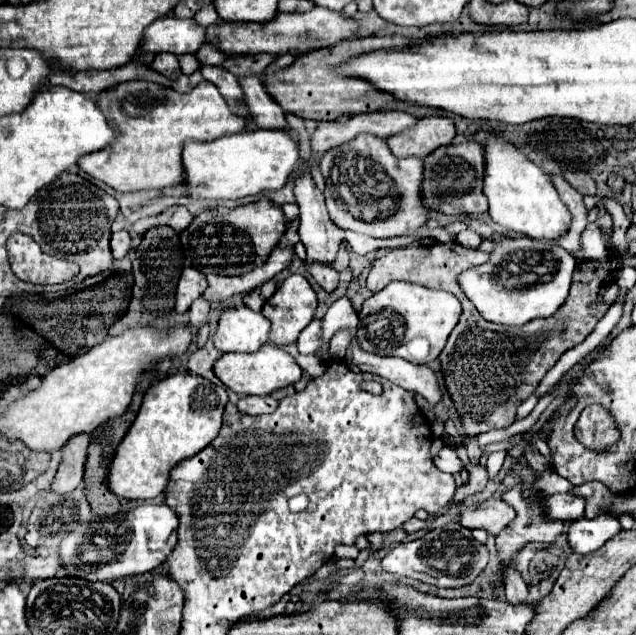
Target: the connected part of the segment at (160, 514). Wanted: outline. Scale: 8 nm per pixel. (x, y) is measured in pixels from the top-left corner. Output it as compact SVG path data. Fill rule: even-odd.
M143 503L137 509L133 509L127 517L123 513L123 523L127 523L127 547L123 547L123 555L109 555L109 549L95 547L91 555L81 555L81 567L77 571L65 571L65 575L81 577L87 581L109 581L109 583L121 577L141 575L159 567L177 543L179 519L175 511L171 511L165 503L161 505Z

